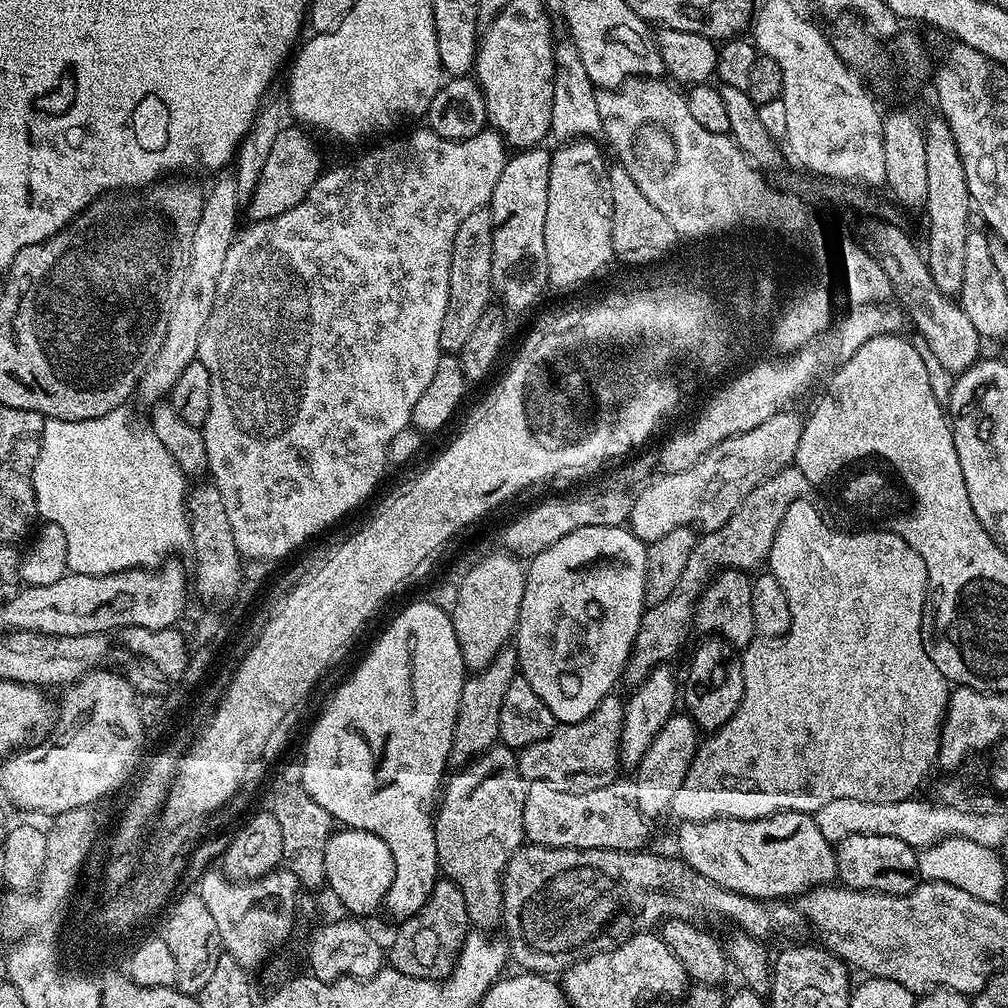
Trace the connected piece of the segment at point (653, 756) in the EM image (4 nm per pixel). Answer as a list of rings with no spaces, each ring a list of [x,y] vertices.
[[[673,714],[658,730],[658,738],[650,742],[650,750],[642,758],[642,762],[636,765],[634,775],[636,775],[636,789],[630,792],[631,799],[636,805],[636,809],[646,818],[660,816],[667,813],[674,802],[674,794],[678,786],[686,778],[686,770],[690,770],[690,762],[694,758],[698,747],[698,729],[692,717],[687,714]]]

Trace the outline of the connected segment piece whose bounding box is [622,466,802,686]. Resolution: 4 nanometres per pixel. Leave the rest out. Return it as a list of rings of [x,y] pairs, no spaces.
[[[795,466],[783,468],[781,472],[774,473],[758,486],[754,486],[754,490],[750,490],[750,494],[742,498],[734,514],[730,514],[730,518],[721,528],[703,533],[697,539],[674,590],[670,590],[670,595],[662,598],[662,602],[649,603],[644,609],[634,646],[624,667],[622,680],[625,685],[641,684],[650,674],[650,670],[660,664],[669,663],[673,659],[671,656],[679,654],[689,632],[691,634],[693,631],[696,603],[700,601],[704,587],[712,581],[716,573],[723,572],[725,568],[753,570],[752,568],[759,564],[761,567],[767,561],[774,534],[778,534],[778,526],[782,522],[782,514],[790,510],[795,500],[801,499],[800,484],[802,485],[802,477]]]

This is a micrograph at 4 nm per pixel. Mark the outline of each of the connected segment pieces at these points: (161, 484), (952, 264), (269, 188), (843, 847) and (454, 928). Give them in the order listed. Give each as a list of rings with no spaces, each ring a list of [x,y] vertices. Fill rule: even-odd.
[[[127,407],[110,410],[110,414],[102,414],[102,418],[90,418],[82,422],[66,422],[65,420],[45,419],[44,428],[40,432],[40,449],[36,460],[32,463],[32,489],[36,499],[37,513],[47,523],[56,524],[66,534],[66,562],[69,572],[78,574],[90,574],[91,576],[105,576],[115,572],[125,572],[131,568],[155,568],[164,563],[173,554],[189,547],[190,521],[186,511],[186,477],[184,472],[174,462],[170,450],[158,442],[158,438],[152,433],[151,427],[139,428],[132,421]]]
[[[935,118],[924,129],[924,141],[926,142],[926,202],[923,211],[928,212],[928,250],[926,259],[930,275],[934,278],[935,285],[942,294],[949,297],[959,297],[962,290],[962,280],[965,277],[965,247],[967,234],[970,231],[968,215],[973,215],[974,205],[968,195],[966,186],[966,170],[962,170],[962,158],[958,158],[958,142],[954,142],[954,134],[950,126],[942,118]]]
[[[281,127],[278,138],[274,138],[274,146],[270,146],[270,155],[266,158],[266,166],[262,166],[262,176],[258,178],[258,186],[254,186],[254,194],[246,201],[246,216],[248,212],[249,221],[269,220],[270,218],[278,218],[278,214],[286,214],[286,210],[290,210],[294,206],[298,206],[298,202],[302,202],[302,198],[306,196],[314,186],[314,182],[322,175],[320,156],[316,153],[311,138],[308,137],[311,135],[303,127],[288,127]]]
[[[850,834],[850,838],[835,845],[835,850],[836,874],[843,887],[905,896],[921,883],[917,849],[902,842],[902,838],[886,838],[878,834]]]
[[[437,879],[436,885],[430,890],[430,898],[426,898],[426,906],[422,906],[422,910],[418,910],[418,914],[399,921],[397,928],[400,929],[397,930],[392,945],[389,943],[386,948],[386,960],[391,968],[407,976],[422,978],[423,980],[437,982],[447,980],[453,972],[457,971],[456,960],[460,957],[464,940],[470,931],[468,915],[466,914],[466,901],[462,899],[462,890],[458,890],[458,886],[453,880]]]

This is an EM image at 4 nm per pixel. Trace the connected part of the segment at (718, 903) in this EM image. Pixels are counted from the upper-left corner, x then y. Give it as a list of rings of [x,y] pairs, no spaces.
[[[525,843],[510,858],[503,874],[504,882],[504,915],[502,917],[503,935],[508,942],[508,951],[511,959],[521,964],[523,971],[528,974],[562,974],[571,964],[577,964],[587,956],[593,956],[599,952],[609,952],[622,942],[626,942],[631,936],[637,936],[643,932],[653,931],[657,926],[666,920],[690,920],[693,922],[708,922],[704,920],[729,920],[739,931],[752,936],[761,942],[767,941],[767,936],[776,936],[779,932],[788,932],[796,923],[801,923],[802,917],[791,903],[784,900],[755,900],[752,896],[743,896],[737,892],[731,892],[725,888],[718,887],[710,878],[702,878],[698,870],[694,870],[686,861],[677,858],[675,855],[664,857],[659,856],[653,850],[641,850],[639,852],[619,852],[618,850],[606,850],[605,848],[547,848],[537,844]]]

